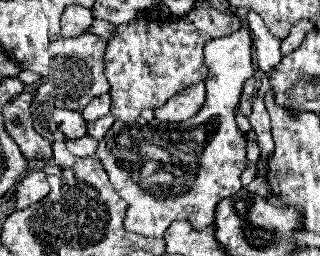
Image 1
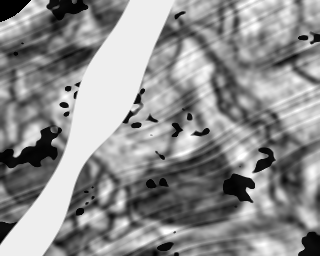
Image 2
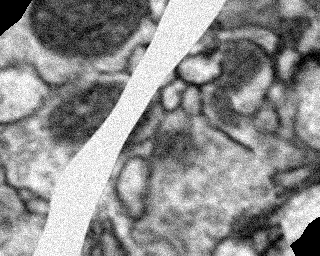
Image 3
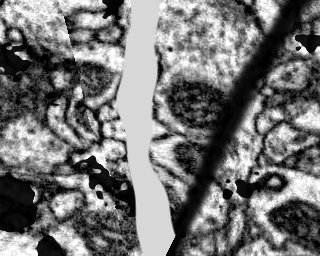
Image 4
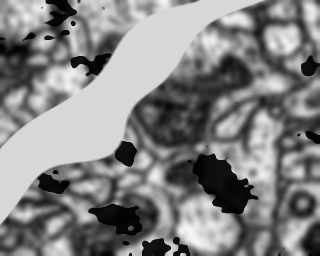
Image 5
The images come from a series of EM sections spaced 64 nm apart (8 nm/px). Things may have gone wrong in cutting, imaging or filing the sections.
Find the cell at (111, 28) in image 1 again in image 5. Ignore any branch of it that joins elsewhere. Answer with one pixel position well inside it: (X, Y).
(62, 51)

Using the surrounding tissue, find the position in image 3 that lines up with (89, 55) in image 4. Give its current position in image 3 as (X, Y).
(252, 83)

